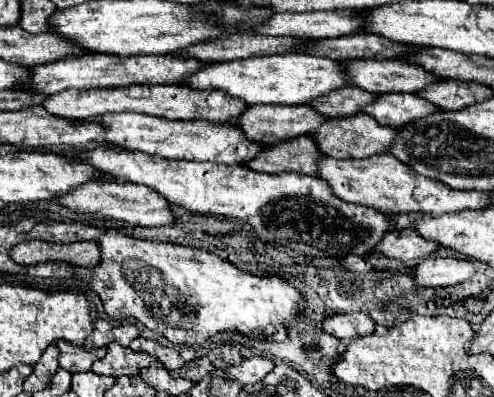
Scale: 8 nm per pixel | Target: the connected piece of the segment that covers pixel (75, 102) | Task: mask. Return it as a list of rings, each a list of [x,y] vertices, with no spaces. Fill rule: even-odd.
[[[130,85],[130,87],[104,87],[84,91],[66,89],[56,95],[50,95],[44,101],[44,109],[64,119],[86,119],[92,115],[134,111],[164,119],[206,119],[212,123],[226,123],[228,119],[236,119],[246,107],[248,105],[244,101],[232,99],[220,90],[194,91],[184,85]]]

